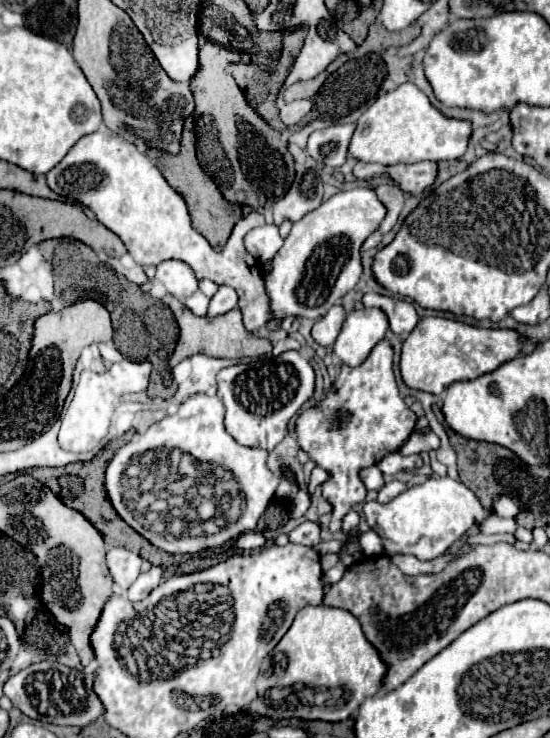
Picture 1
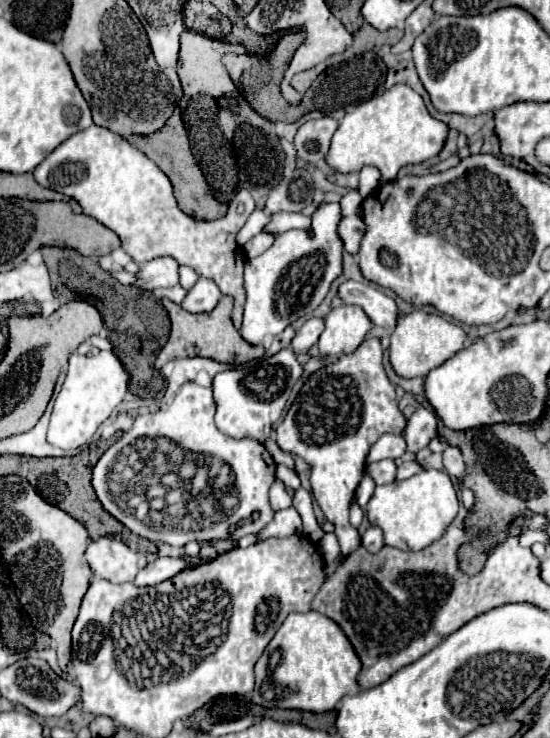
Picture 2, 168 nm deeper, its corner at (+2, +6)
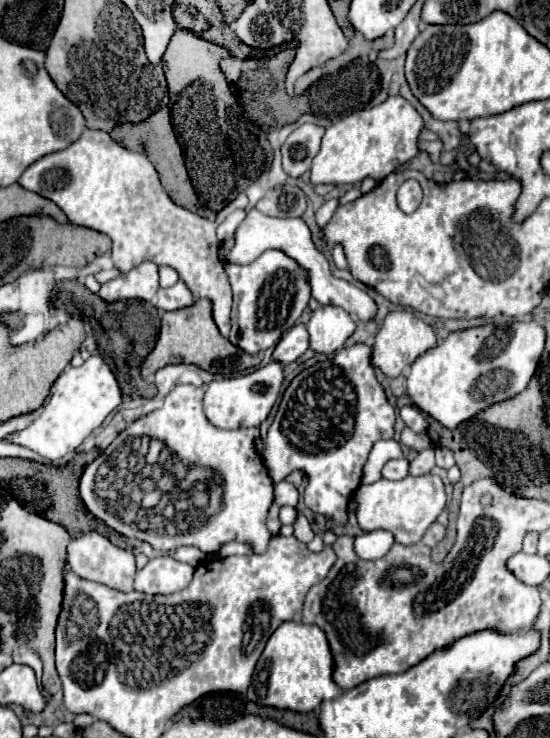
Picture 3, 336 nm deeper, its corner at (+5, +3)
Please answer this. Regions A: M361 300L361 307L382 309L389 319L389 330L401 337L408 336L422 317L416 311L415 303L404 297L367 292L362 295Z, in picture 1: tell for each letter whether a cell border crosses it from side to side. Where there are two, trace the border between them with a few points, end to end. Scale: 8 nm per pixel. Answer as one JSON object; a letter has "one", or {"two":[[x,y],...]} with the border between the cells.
{"A":"one"}

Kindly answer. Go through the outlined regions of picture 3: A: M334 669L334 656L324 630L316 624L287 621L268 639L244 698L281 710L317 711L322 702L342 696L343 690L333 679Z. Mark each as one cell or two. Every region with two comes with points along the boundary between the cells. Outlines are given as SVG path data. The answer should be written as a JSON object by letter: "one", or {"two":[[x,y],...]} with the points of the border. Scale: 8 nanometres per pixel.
{"A":"one"}

